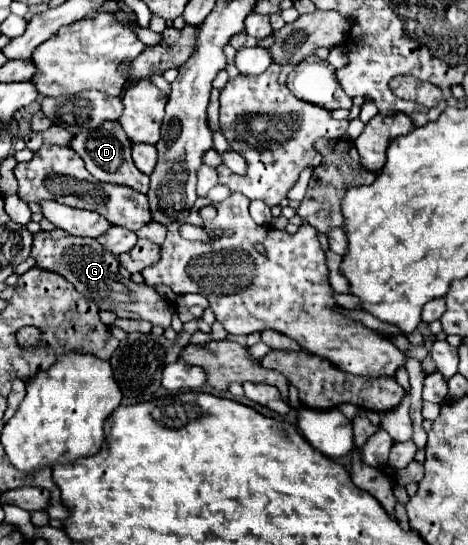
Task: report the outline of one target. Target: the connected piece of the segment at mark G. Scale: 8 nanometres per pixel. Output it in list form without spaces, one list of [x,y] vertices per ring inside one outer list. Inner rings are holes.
[[[54,228],[48,234],[40,232],[34,236],[30,256],[36,260],[34,266],[42,270],[58,272],[60,276],[70,280],[82,296],[96,302],[100,310],[110,310],[118,318],[148,320],[150,324],[158,324],[162,328],[170,326],[174,306],[166,298],[162,298],[154,288],[124,278],[118,270],[120,264],[114,258],[114,254],[106,252],[106,248],[102,248],[96,238],[78,238],[68,234],[66,230]]]

